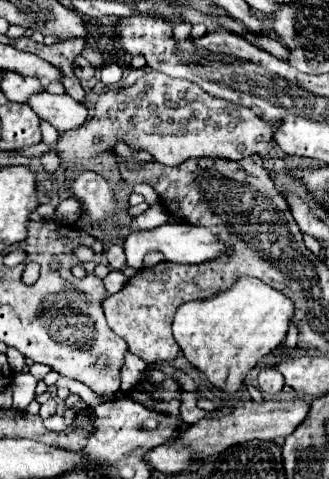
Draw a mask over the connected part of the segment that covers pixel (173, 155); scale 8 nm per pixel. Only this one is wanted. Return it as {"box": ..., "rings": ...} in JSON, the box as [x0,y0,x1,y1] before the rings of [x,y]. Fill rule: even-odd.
{"box":[57,70,279,166],"rings":[[[149,70],[147,76],[137,80],[131,88],[121,90],[121,92],[111,90],[111,92],[101,94],[95,104],[93,120],[85,122],[77,130],[63,132],[59,136],[57,152],[63,162],[71,158],[91,158],[99,152],[111,150],[117,140],[123,140],[131,148],[147,150],[149,154],[153,154],[157,162],[165,166],[177,166],[181,164],[181,160],[187,160],[189,156],[223,156],[227,160],[241,160],[251,154],[267,152],[277,126],[279,126],[277,122],[265,122],[263,118],[259,118],[251,108],[233,104],[229,100],[219,100],[207,94],[205,90],[201,90],[197,84],[189,80],[179,80],[157,70]]]}

